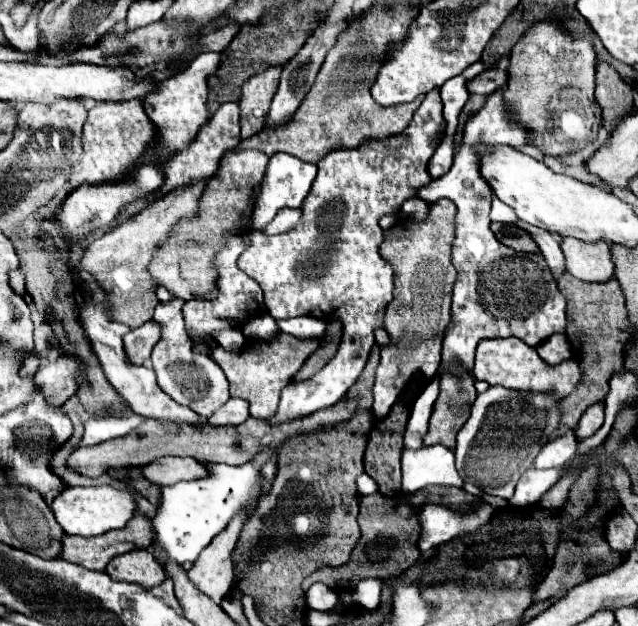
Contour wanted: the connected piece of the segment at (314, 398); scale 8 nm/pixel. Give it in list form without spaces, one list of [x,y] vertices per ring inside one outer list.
[[[434,89],[426,95],[422,105],[416,109],[410,125],[402,133],[386,139],[366,139],[360,147],[328,153],[322,161],[318,161],[318,175],[306,201],[302,203],[302,219],[294,229],[272,237],[264,235],[262,231],[250,231],[250,247],[240,255],[238,265],[262,287],[268,313],[274,319],[288,319],[300,315],[340,319],[344,325],[336,357],[308,381],[288,383],[282,389],[280,405],[276,413],[268,419],[270,425],[302,419],[320,409],[336,405],[362,373],[368,361],[368,353],[374,345],[374,327],[382,327],[384,307],[392,301],[394,289],[392,267],[378,255],[378,245],[382,243],[382,229],[378,221],[388,213],[398,213],[406,199],[414,197],[414,193],[418,193],[422,185],[428,185],[432,181],[428,173],[428,161],[446,133],[446,119],[442,115],[442,109],[444,105],[440,89]]]

